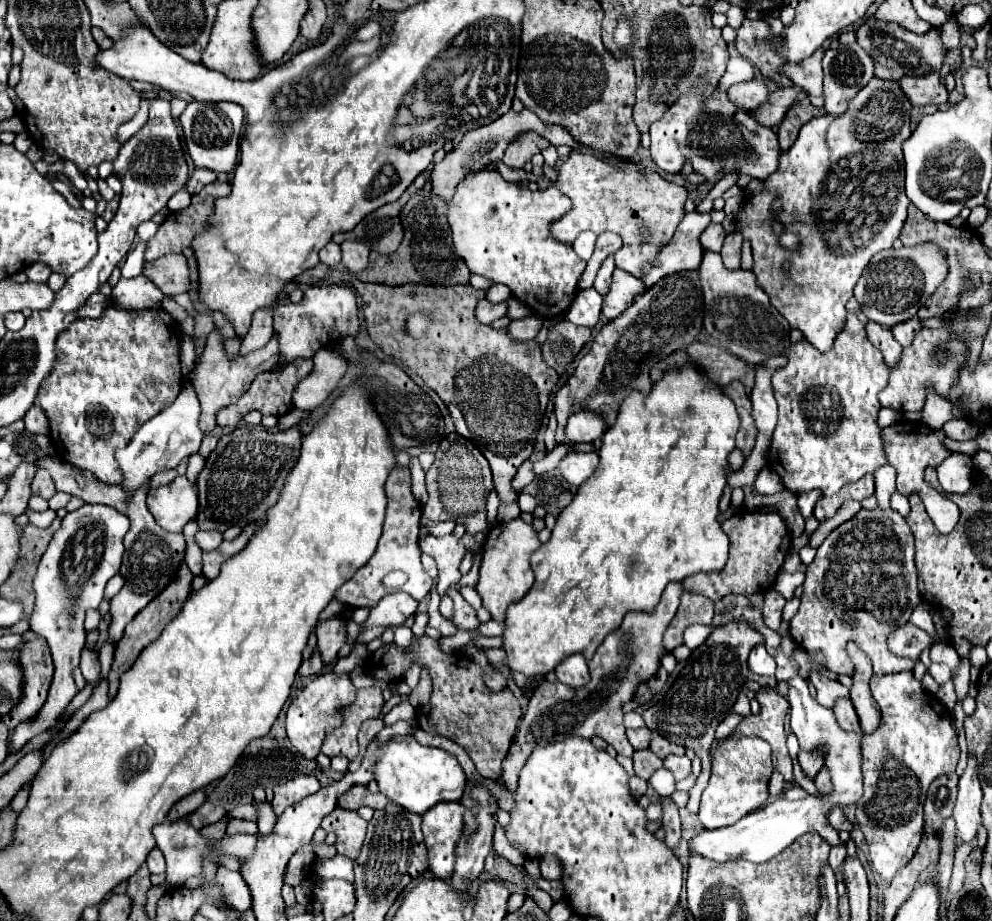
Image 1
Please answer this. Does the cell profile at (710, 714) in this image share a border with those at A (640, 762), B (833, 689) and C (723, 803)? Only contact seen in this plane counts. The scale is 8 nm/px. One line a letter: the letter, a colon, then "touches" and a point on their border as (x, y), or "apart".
A: apart
B: apart
C: touches (706, 785)

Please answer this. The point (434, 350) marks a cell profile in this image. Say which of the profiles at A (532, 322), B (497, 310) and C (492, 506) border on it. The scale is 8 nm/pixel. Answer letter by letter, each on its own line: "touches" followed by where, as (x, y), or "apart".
A: touches (518, 339)
B: touches (477, 315)
C: touches (498, 495)

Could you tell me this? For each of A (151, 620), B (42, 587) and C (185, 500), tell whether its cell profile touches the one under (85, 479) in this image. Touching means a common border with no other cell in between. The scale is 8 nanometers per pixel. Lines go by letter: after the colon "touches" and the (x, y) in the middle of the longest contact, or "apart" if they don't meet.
A: touches (150, 601)
B: touches (125, 534)
C: touches (154, 517)

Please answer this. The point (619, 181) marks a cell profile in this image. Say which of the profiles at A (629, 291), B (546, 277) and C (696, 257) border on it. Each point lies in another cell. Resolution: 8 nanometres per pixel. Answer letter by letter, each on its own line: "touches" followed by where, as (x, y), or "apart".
A: touches (630, 274)
B: touches (560, 215)
C: touches (662, 248)

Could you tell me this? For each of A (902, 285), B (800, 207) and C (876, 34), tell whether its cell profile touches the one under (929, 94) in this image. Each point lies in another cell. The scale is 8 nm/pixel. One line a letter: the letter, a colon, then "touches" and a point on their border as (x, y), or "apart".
A: apart
B: touches (905, 94)
C: touches (918, 75)

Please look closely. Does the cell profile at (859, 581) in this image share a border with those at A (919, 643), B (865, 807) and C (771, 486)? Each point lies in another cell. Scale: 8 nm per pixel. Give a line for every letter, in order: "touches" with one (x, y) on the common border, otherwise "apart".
A: touches (894, 652)
B: touches (893, 674)
C: apart

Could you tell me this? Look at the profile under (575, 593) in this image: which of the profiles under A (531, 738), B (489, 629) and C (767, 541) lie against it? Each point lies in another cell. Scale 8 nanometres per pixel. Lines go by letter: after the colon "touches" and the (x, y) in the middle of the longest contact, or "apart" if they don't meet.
A: touches (629, 612)
B: touches (504, 629)
C: touches (726, 561)

